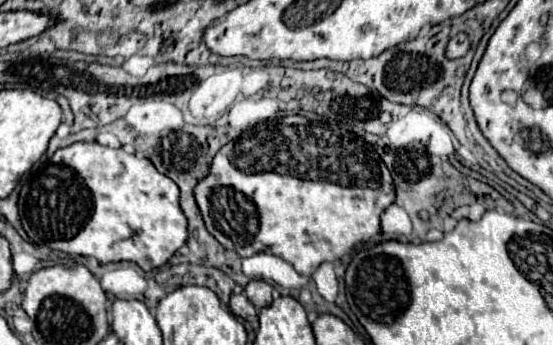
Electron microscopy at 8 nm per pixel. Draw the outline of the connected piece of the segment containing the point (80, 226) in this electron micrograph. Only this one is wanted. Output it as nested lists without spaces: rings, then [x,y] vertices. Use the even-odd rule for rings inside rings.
[[[76,142],[76,144],[70,144],[66,148],[56,150],[56,154],[44,164],[44,168],[40,172],[30,174],[30,176],[26,176],[26,180],[22,180],[18,206],[20,206],[22,226],[28,232],[28,236],[32,238],[34,244],[44,244],[50,250],[58,250],[58,252],[64,252],[64,254],[70,254],[70,256],[92,256],[92,258],[98,258],[100,264],[128,260],[128,262],[136,262],[140,268],[144,268],[144,272],[150,272],[154,268],[164,266],[174,256],[174,252],[186,244],[188,222],[186,222],[186,216],[182,214],[182,208],[178,206],[178,198],[180,198],[178,186],[170,178],[160,174],[150,160],[140,158],[136,154],[128,154],[122,148],[114,150],[114,148],[108,148],[108,146],[100,146],[98,142]]]

